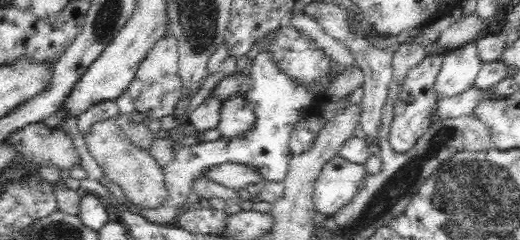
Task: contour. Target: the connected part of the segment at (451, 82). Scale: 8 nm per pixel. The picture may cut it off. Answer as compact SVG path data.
M473 42L443 53L439 72L433 80L437 100L459 96L471 88L481 65Z

